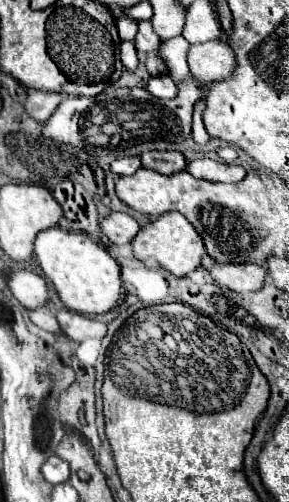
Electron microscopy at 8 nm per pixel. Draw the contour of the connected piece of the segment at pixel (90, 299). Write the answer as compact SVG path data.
M60 227L46 229L36 235L34 255L44 275L52 281L60 301L70 311L82 315L108 313L122 295L118 263L104 247L92 241L86 233L62 231Z

